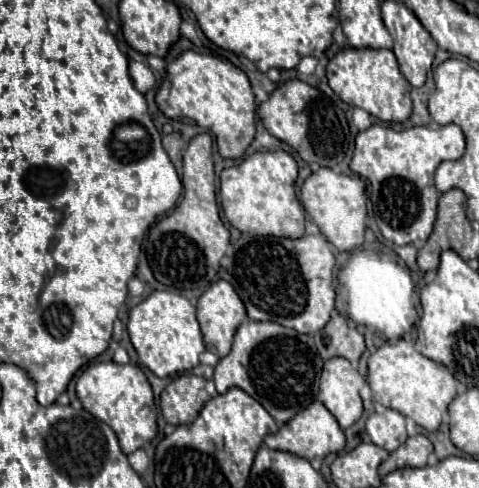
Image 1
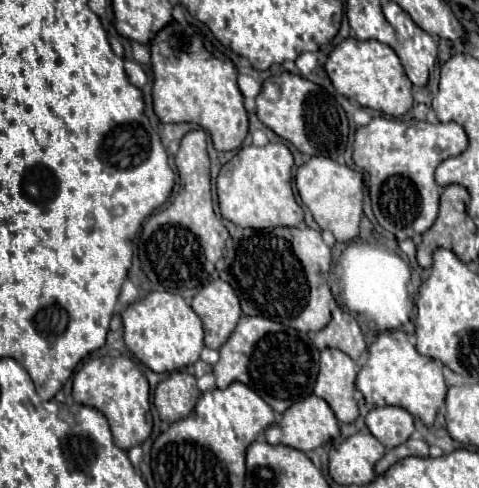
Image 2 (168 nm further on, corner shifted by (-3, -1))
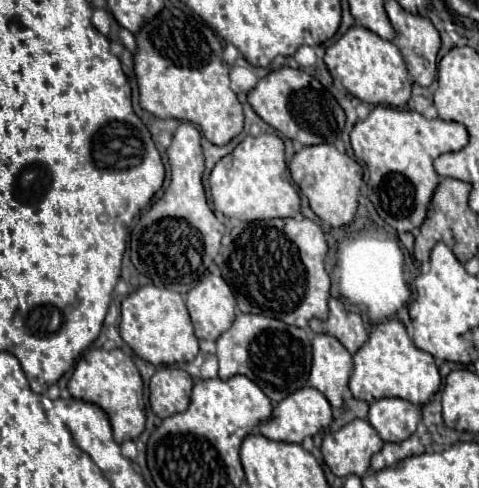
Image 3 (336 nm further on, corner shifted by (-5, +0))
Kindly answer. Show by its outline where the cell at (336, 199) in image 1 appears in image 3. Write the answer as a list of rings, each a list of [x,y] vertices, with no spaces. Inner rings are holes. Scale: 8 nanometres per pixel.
[[[329,143],[305,145],[293,155],[289,171],[319,219],[327,221],[331,227],[343,227],[353,221],[357,211],[357,193],[363,183],[363,167],[355,159],[337,151],[337,147]]]

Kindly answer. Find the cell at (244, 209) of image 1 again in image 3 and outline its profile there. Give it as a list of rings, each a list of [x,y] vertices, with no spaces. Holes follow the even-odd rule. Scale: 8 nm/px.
[[[261,133],[257,137],[247,135],[229,155],[217,161],[209,175],[211,199],[215,211],[223,213],[225,217],[237,217],[241,221],[257,221],[257,219],[275,219],[275,217],[297,217],[299,215],[299,193],[287,179],[287,165],[285,165],[285,145],[273,133]]]

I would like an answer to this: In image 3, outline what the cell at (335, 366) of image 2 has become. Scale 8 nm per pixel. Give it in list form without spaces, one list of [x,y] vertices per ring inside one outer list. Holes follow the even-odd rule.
[[[319,333],[311,341],[313,365],[309,373],[309,385],[319,389],[333,409],[343,409],[343,391],[347,389],[353,361],[351,353],[327,333]]]

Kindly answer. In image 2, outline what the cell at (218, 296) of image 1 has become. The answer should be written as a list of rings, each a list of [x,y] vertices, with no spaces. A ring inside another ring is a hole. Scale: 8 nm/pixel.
[[[223,280],[207,284],[193,298],[191,308],[205,326],[205,346],[213,350],[219,350],[229,340],[243,314],[235,290]]]

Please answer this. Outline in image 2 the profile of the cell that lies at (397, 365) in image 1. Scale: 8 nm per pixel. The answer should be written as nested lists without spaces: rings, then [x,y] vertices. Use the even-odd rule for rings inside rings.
[[[391,330],[377,336],[377,340],[369,346],[367,364],[359,370],[355,384],[369,404],[401,406],[409,410],[409,414],[417,416],[425,426],[433,426],[447,394],[443,364],[429,356],[421,356],[413,338],[403,330]]]

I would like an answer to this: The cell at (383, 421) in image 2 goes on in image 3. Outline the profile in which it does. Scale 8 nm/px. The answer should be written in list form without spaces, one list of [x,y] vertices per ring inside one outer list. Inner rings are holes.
[[[383,397],[371,403],[367,419],[383,441],[399,443],[415,433],[417,423],[421,421],[421,411],[405,399]]]

